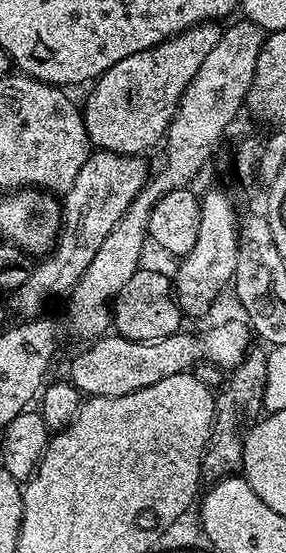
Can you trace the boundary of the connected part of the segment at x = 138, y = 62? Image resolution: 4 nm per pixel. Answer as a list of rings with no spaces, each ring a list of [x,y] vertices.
[[[217,22],[198,23],[152,49],[144,49],[140,53],[132,53],[132,57],[124,57],[124,61],[116,61],[112,69],[93,80],[86,107],[84,103],[81,108],[91,144],[100,151],[139,157],[145,156],[145,151],[152,150],[157,143],[159,146],[178,112],[184,89],[188,89],[192,77],[196,77],[196,69],[200,69],[204,57],[212,53],[222,33],[223,28]]]

